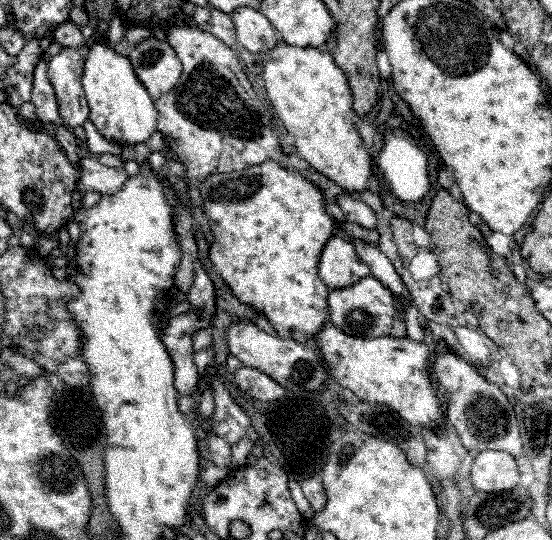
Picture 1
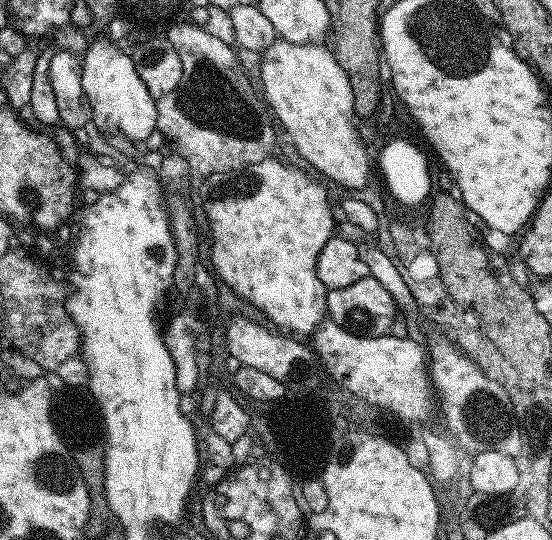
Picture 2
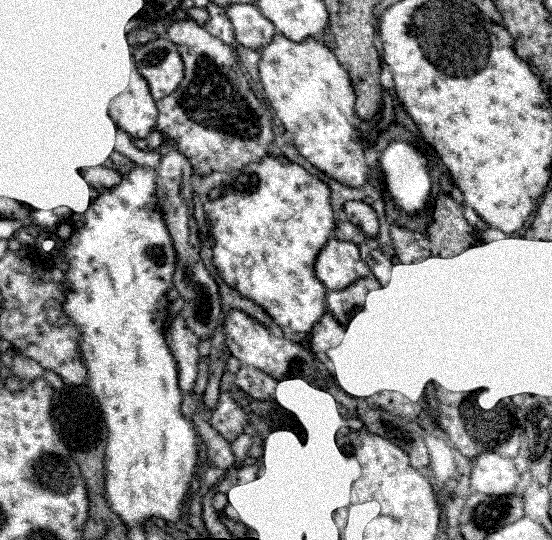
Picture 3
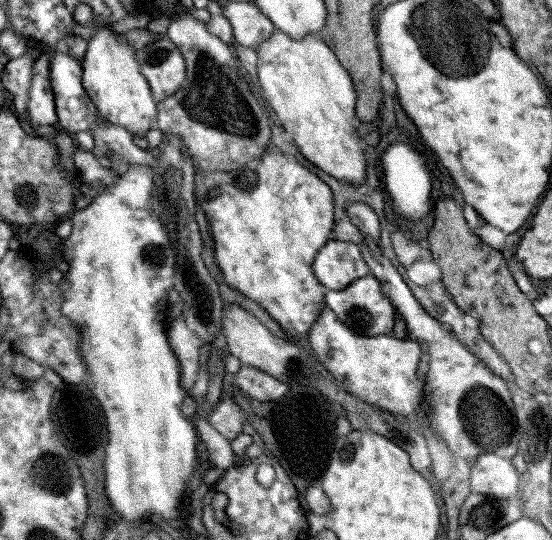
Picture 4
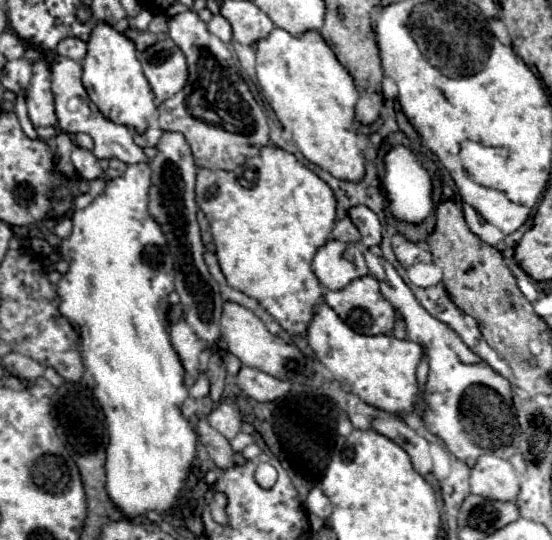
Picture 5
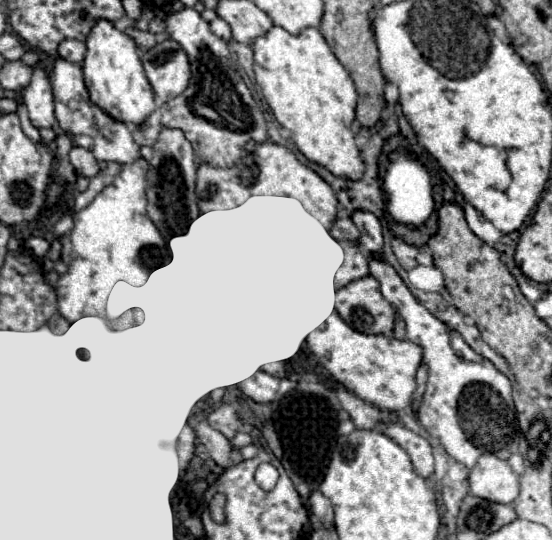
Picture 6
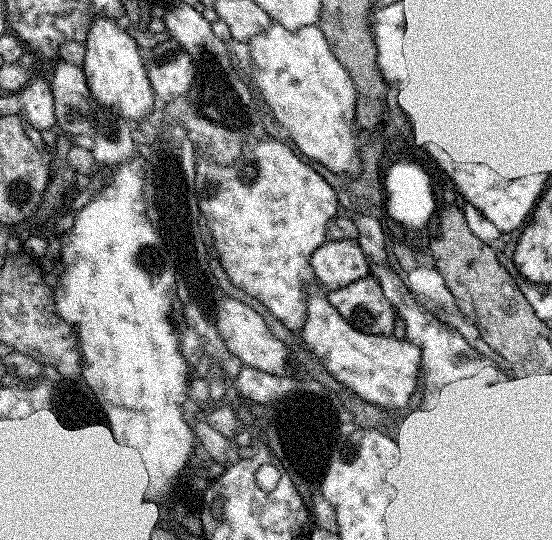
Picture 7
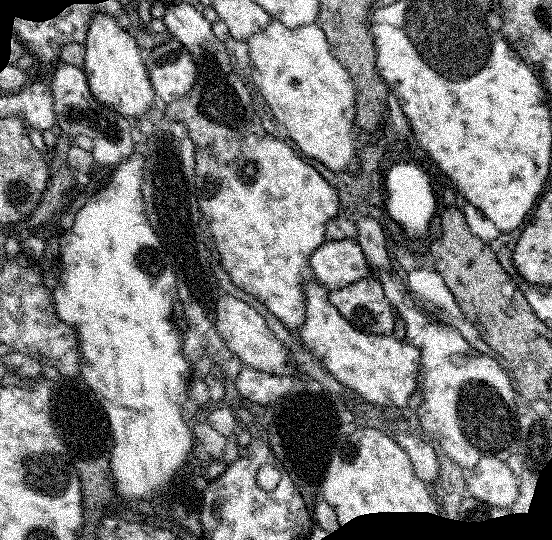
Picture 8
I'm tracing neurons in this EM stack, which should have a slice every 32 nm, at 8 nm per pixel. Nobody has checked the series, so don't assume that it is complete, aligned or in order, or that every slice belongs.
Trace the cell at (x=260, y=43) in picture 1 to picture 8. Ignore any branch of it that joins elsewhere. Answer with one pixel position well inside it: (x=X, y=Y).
(x=245, y=18)

